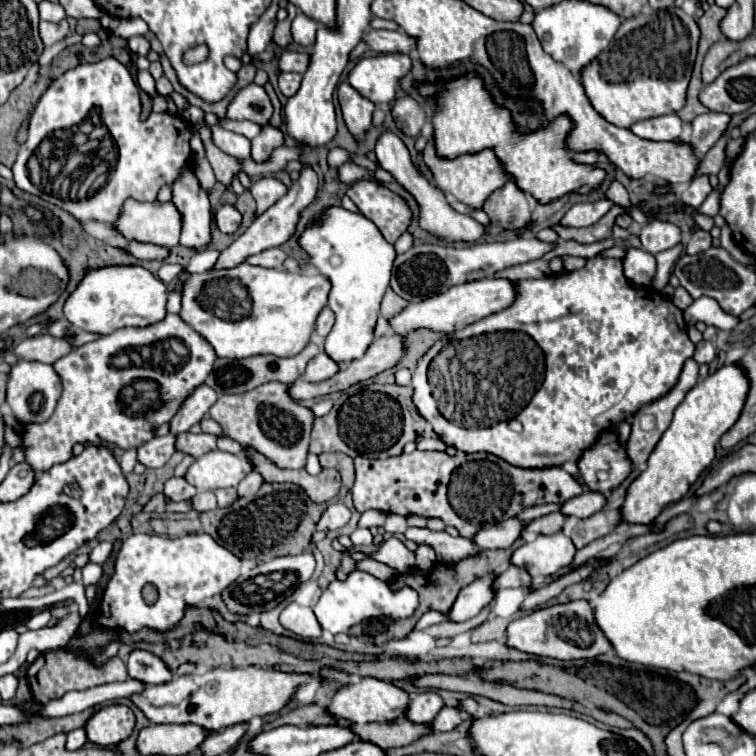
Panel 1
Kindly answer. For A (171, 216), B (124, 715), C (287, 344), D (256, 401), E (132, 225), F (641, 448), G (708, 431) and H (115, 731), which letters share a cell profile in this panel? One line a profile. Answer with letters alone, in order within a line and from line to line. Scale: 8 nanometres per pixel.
A E
B H
C
D
F
G

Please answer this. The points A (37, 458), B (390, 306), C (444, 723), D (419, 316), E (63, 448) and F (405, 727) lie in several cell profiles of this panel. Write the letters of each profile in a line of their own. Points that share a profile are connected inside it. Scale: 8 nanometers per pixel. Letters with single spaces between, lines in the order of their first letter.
A E
B
C
D
F

